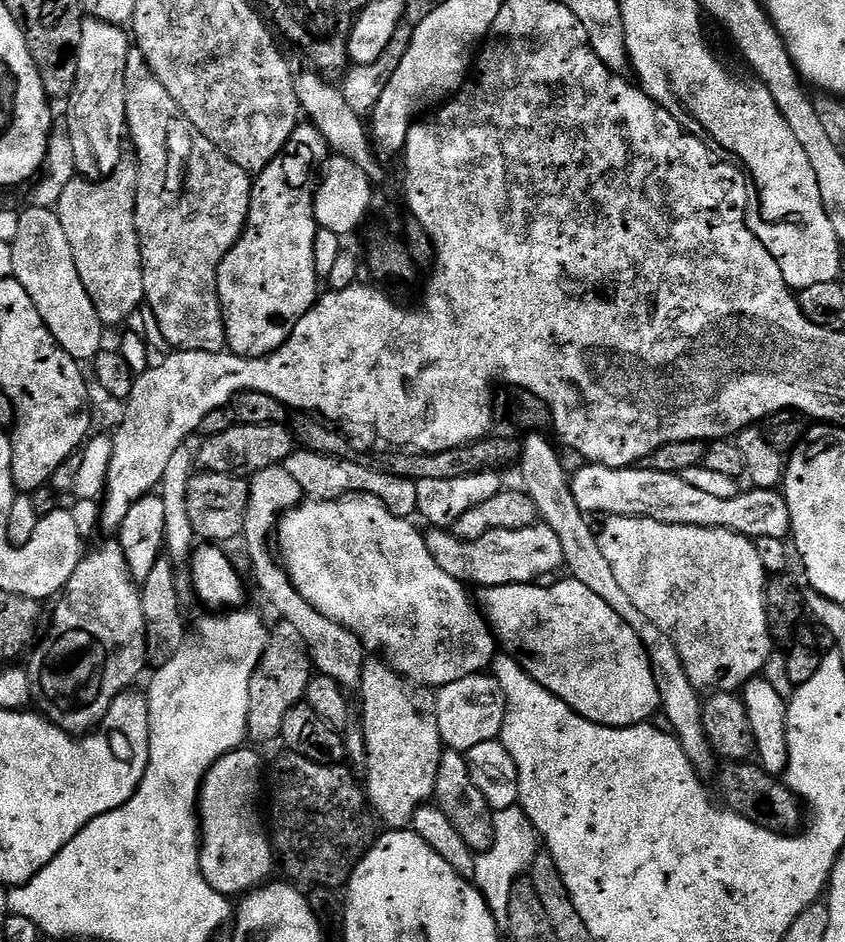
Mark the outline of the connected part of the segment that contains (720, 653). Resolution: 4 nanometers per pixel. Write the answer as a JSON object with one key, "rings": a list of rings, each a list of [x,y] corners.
{"rings":[[[619,514],[609,515],[605,520],[608,521],[598,535],[610,570],[614,570],[634,606],[674,642],[693,688],[739,693],[744,685],[757,679],[764,671],[764,663],[773,655],[774,641],[768,631],[766,573],[755,543],[728,528],[682,526],[654,522],[648,516]]]}

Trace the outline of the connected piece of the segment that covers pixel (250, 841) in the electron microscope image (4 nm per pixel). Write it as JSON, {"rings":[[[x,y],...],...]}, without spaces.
{"rings":[[[241,746],[228,752],[204,775],[200,787],[198,815],[200,818],[200,873],[214,891],[229,898],[240,898],[259,888],[269,879],[274,868],[274,849],[266,824],[256,817],[256,803],[260,800],[260,775],[265,775],[266,764],[249,746]]]}

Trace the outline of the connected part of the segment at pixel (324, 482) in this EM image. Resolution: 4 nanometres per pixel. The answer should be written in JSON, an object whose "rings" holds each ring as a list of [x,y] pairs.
{"rings":[[[293,450],[285,458],[282,465],[286,474],[291,474],[294,482],[302,486],[305,497],[314,500],[343,500],[345,496],[373,496],[378,498],[390,510],[390,514],[412,518],[417,515],[416,507],[418,506],[418,490],[416,481],[407,480],[391,476],[379,467],[367,468],[364,464],[359,464],[356,458],[343,460],[337,456],[323,456],[303,450]]]}

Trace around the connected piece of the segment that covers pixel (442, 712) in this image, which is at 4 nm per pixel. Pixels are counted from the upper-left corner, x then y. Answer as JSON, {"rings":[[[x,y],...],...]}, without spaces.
{"rings":[[[477,674],[458,678],[458,682],[444,684],[436,692],[436,717],[440,742],[445,749],[467,753],[482,742],[497,739],[504,729],[508,703],[502,694],[502,686],[491,674]]]}

